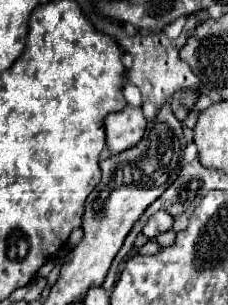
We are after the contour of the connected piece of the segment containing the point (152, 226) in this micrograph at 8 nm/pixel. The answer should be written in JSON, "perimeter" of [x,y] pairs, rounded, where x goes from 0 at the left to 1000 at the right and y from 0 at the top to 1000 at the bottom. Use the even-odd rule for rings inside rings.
{"perimeter":[[[706,685],[706,692],[689,692],[680,705],[654,711],[654,725],[645,725],[636,744],[627,744],[627,770],[654,777],[654,784],[671,784],[689,764],[741,757],[750,738],[759,738],[759,711]]]}

